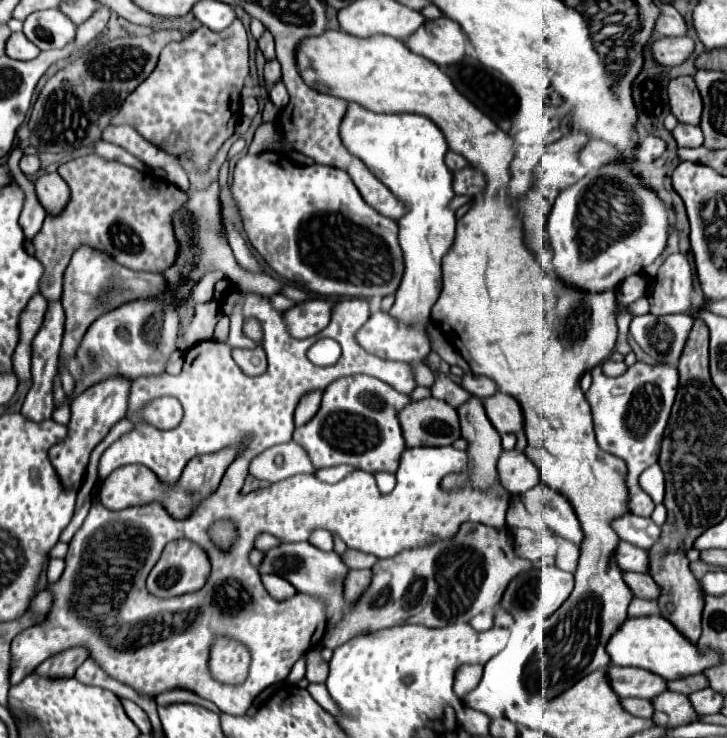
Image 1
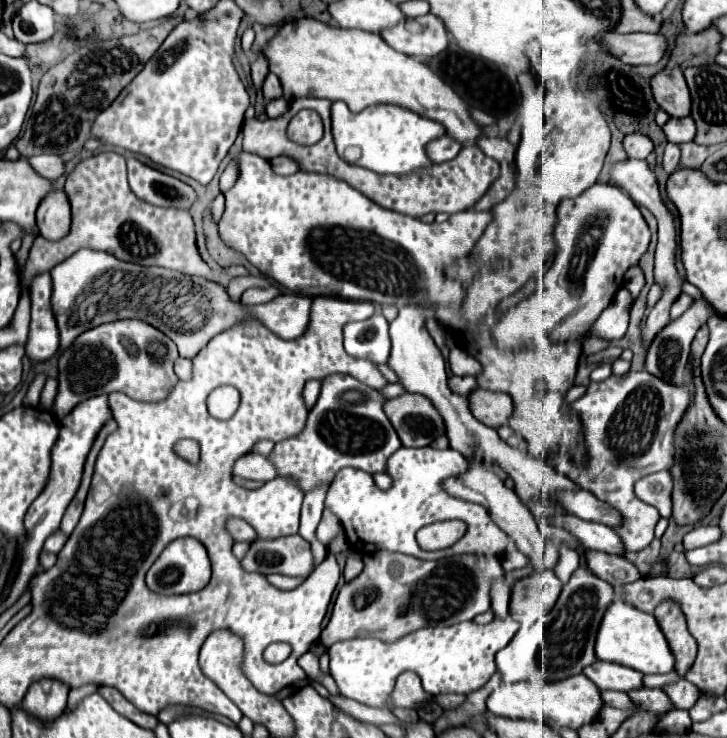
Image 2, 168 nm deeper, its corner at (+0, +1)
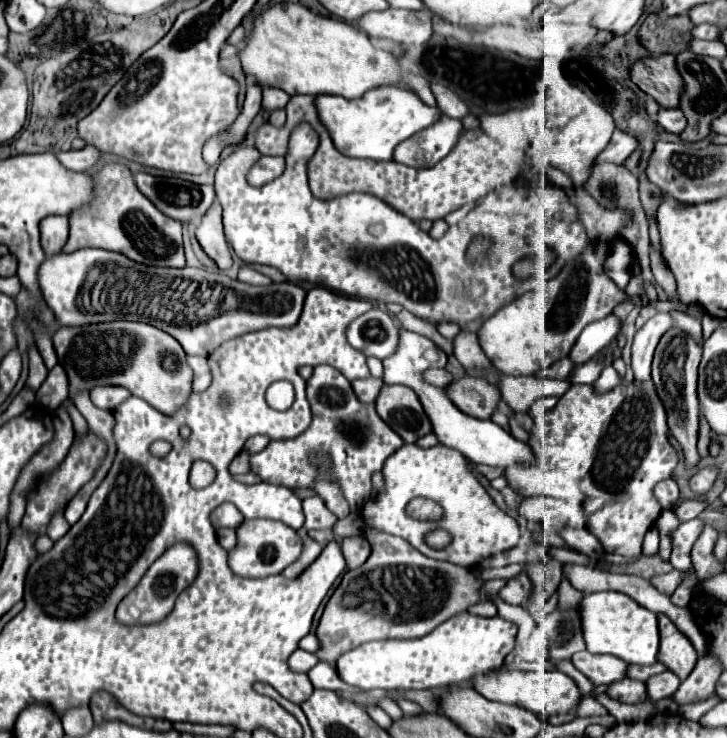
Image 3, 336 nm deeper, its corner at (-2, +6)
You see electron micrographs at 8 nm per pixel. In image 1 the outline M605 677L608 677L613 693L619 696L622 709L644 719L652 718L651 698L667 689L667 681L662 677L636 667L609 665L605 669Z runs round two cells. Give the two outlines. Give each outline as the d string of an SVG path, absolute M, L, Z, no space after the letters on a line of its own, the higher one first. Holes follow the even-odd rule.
M609 665L605 669L605 677L608 677L609 686L619 699L634 697L651 700L667 689L667 681L662 677L636 667Z
M621 698L619 699L622 709L627 710L628 714L644 719L651 719L653 707L650 700L643 698Z

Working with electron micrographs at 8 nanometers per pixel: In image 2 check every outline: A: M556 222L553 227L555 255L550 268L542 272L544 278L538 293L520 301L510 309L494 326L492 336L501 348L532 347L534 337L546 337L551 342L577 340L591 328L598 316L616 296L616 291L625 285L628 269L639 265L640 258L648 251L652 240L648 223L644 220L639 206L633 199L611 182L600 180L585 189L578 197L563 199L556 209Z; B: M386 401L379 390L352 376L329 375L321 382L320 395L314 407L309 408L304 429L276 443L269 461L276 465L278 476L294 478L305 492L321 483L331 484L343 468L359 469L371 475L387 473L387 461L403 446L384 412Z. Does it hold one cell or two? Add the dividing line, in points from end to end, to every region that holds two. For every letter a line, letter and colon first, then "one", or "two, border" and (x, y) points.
A: one
B: one

